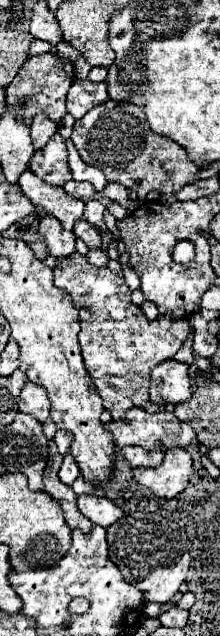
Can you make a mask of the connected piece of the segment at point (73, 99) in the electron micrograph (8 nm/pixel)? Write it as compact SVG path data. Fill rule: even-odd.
M74 79L68 97L66 97L66 107L68 113L72 113L76 119L82 119L92 107L108 101L108 91L106 83L92 83L88 79Z

